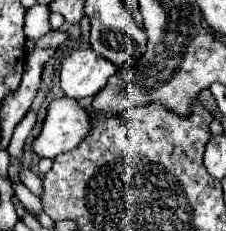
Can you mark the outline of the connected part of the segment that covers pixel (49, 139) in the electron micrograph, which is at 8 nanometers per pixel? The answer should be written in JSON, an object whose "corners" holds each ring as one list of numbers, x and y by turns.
{"corners":[[53,100,49,104,43,130,33,142,33,150,41,158,55,158,63,152,71,152,71,148,77,148,77,144,87,138,89,130,89,114,77,100]]}

